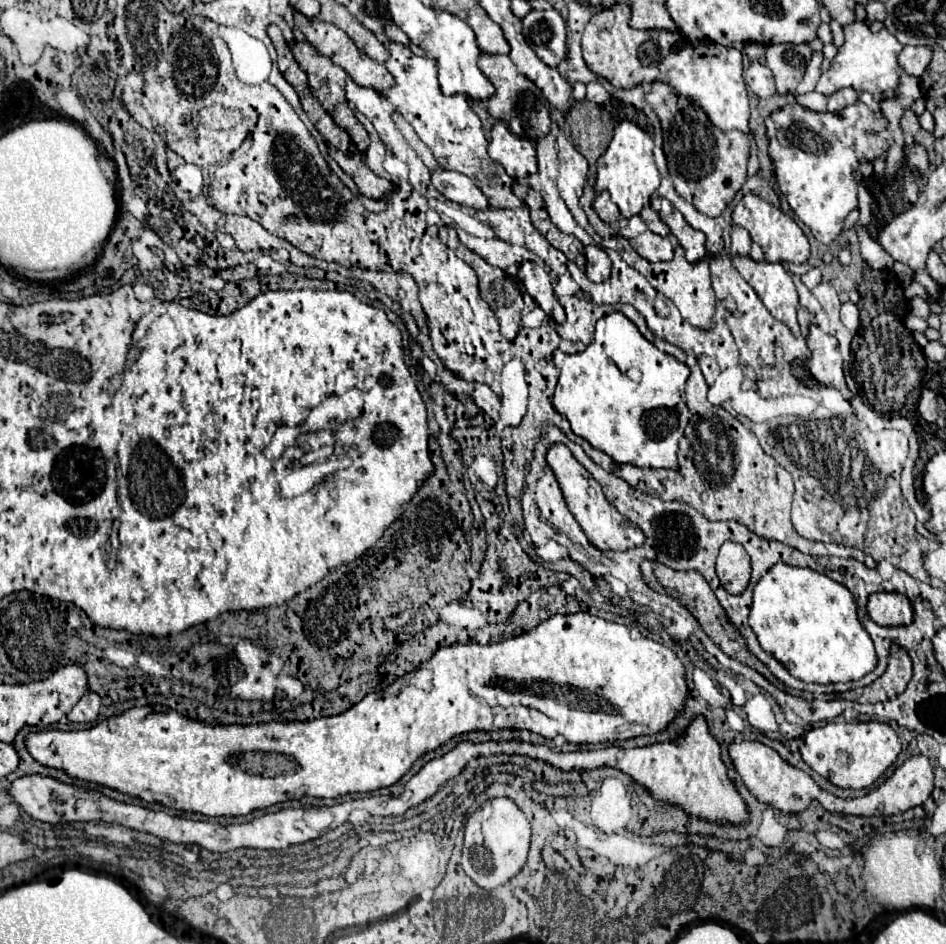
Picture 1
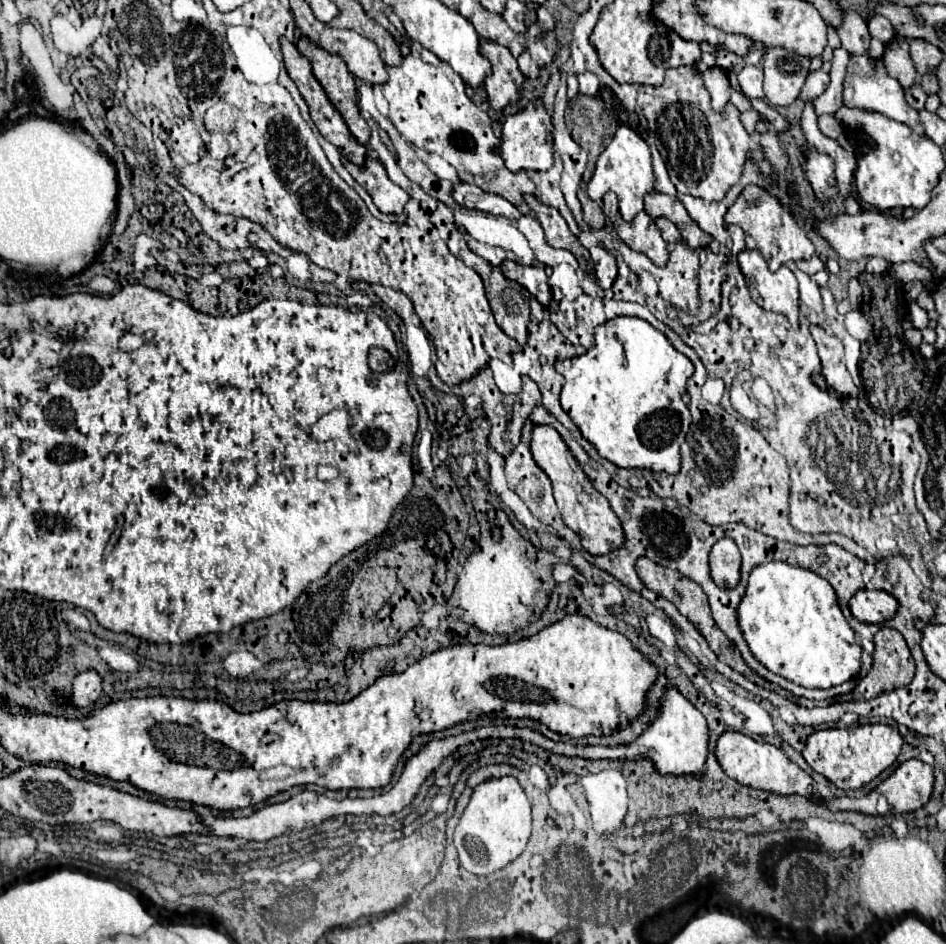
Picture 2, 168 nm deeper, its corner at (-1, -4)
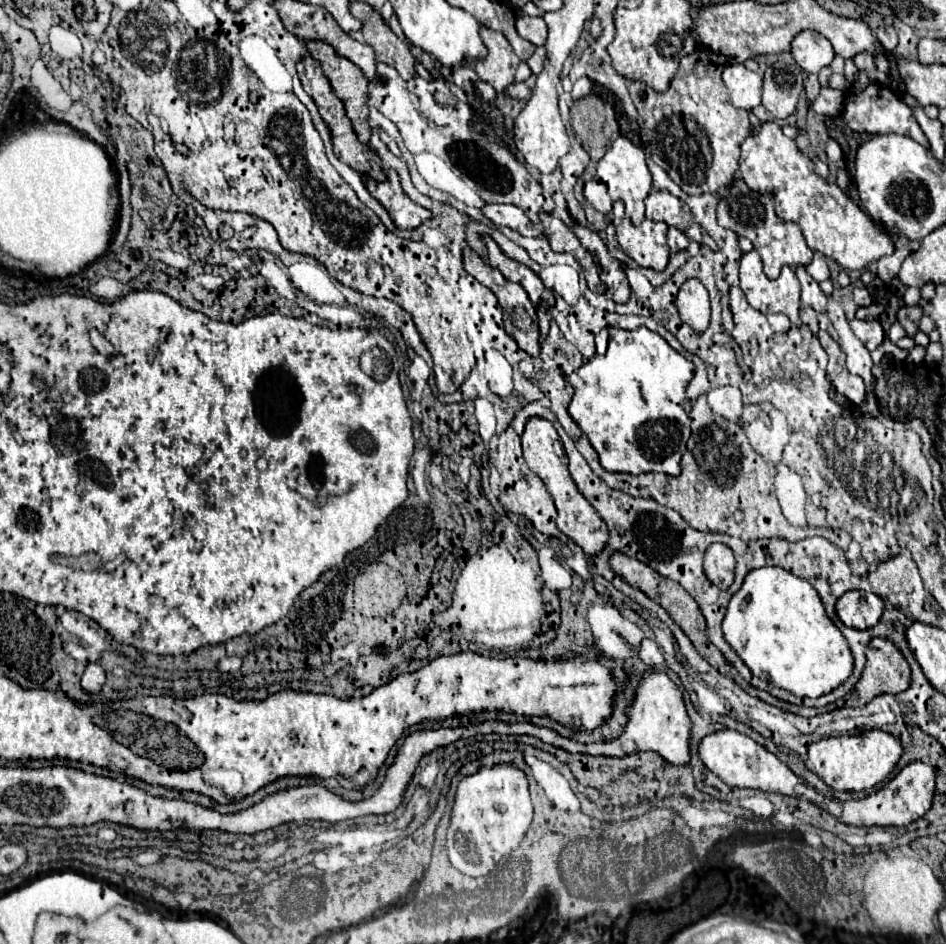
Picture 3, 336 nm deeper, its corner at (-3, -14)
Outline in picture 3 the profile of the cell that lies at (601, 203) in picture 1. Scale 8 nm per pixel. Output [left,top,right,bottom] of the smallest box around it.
[612,200,668,272]

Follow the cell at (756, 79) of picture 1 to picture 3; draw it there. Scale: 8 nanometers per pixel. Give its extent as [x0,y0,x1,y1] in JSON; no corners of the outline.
[722,64,762,110]

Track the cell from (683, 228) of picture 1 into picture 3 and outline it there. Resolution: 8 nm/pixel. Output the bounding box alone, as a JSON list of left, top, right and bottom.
[646,192,702,244]

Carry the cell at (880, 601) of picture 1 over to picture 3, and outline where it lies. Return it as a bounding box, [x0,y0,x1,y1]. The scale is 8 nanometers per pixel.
[836,590,884,630]

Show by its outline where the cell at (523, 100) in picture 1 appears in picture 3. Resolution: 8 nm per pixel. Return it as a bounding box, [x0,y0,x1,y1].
[474,26,520,94]

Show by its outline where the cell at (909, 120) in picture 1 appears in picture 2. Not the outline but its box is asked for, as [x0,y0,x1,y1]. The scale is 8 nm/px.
[844,54,924,134]

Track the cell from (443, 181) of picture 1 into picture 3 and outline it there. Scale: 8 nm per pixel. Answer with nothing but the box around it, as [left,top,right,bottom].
[482,204,540,236]

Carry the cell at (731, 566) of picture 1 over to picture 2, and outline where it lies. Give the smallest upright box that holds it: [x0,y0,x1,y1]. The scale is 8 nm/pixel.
[710,538,740,588]

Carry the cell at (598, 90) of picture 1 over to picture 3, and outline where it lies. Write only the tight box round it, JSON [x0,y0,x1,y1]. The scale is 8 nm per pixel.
[572,78,592,100]

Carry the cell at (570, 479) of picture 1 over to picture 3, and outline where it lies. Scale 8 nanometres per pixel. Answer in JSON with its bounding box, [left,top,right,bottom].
[522,418,610,556]

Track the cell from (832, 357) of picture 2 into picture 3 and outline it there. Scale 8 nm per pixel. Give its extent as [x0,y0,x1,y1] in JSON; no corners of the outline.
[818,332,864,404]

